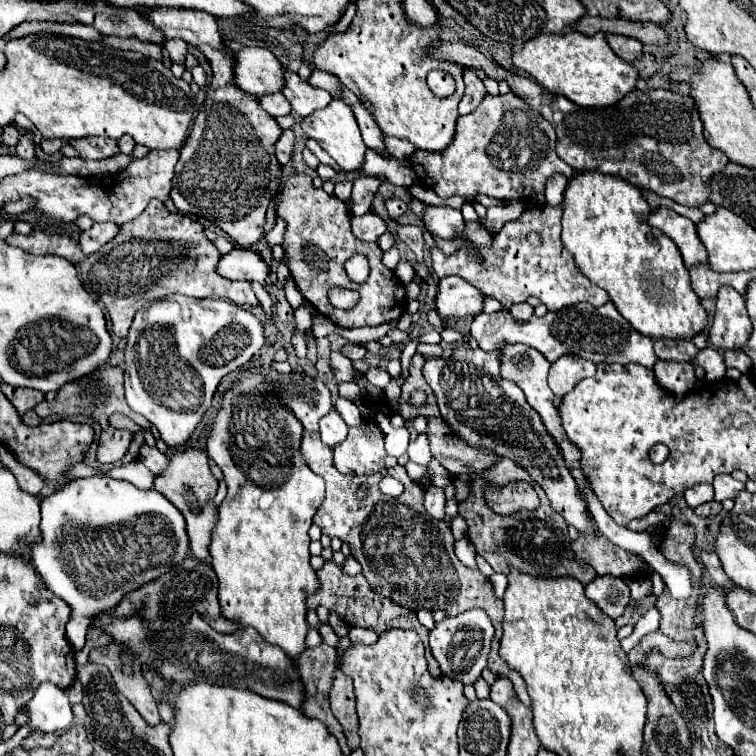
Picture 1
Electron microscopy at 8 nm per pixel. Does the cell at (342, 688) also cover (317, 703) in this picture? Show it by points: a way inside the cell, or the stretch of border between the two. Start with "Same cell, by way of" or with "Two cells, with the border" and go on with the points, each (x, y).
Two cells, with the border (339, 670), (335, 673), (328, 698), (330, 699), (332, 714), (335, 715), (340, 726), (342, 726), (348, 746), (352, 750)

